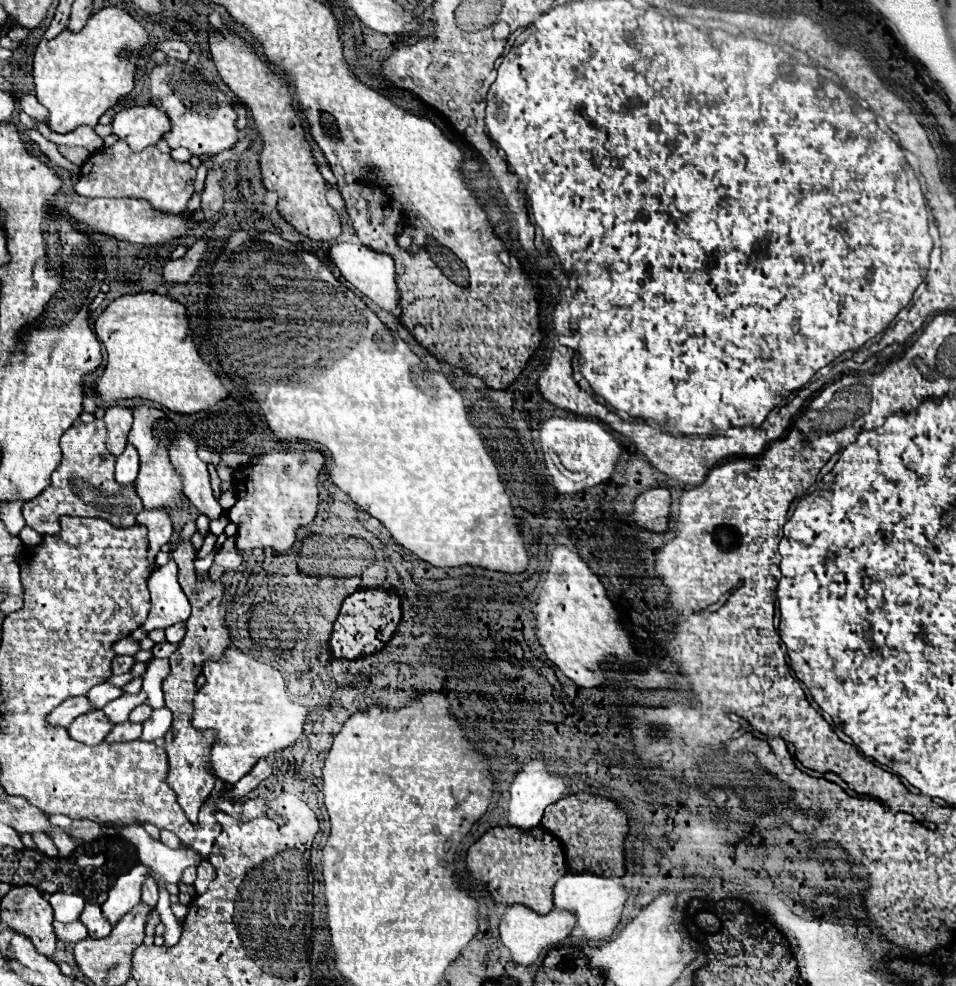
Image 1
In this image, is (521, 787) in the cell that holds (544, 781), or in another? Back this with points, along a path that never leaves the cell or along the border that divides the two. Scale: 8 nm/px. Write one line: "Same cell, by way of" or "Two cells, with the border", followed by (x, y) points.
Same cell, by way of (532, 778)

